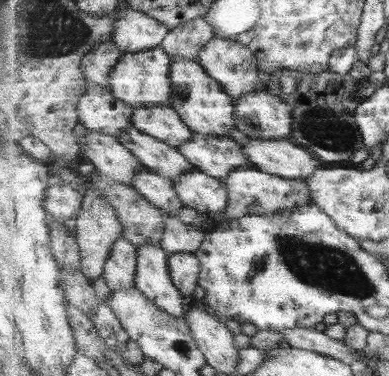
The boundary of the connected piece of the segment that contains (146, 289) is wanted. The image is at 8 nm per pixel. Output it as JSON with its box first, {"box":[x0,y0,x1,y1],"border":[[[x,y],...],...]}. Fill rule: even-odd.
{"box":[136,243,189,318],"border":[[[161,243],[139,246],[136,286],[167,314],[185,318],[189,299],[175,286],[169,257]]]}

